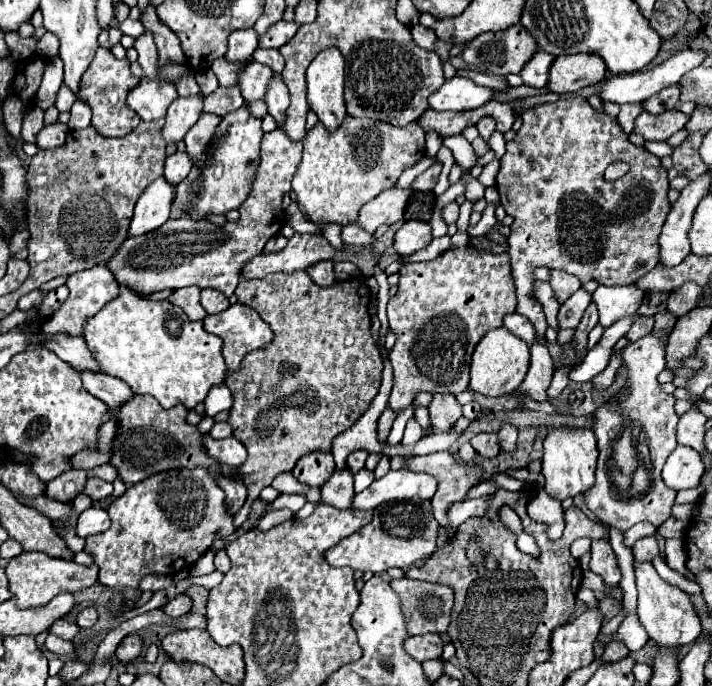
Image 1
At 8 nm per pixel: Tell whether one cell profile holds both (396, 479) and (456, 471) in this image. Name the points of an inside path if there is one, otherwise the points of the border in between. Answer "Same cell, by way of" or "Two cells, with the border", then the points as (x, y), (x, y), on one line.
Two cells, with the border (407, 467), (412, 472), (416, 472), (417, 474), (430, 474), (431, 476), (434, 476), (437, 479), (438, 489), (433, 498), (431, 499), (431, 501)

